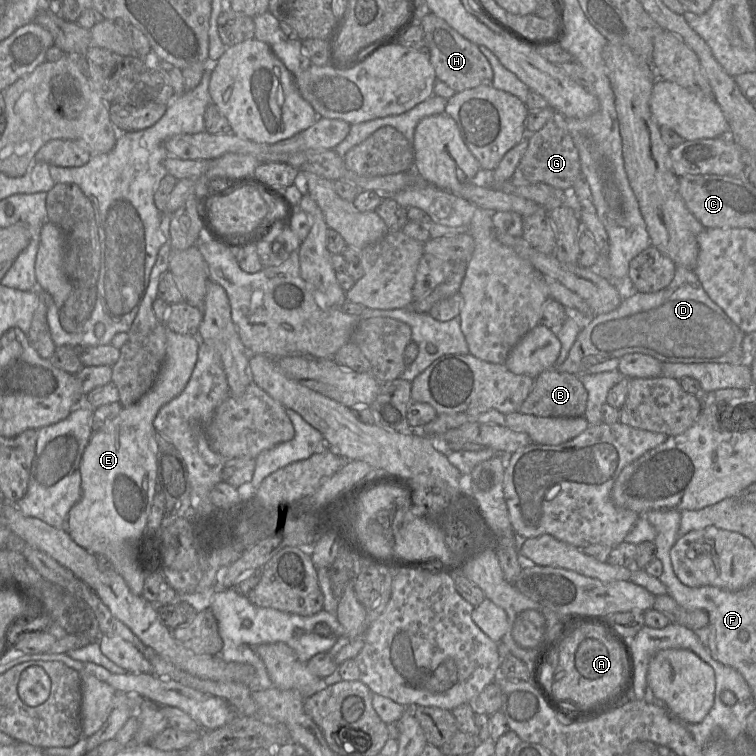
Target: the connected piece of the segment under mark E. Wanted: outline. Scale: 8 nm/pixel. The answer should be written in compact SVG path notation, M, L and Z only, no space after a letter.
M166 328L166 358L152 388L135 404L122 407L110 422L93 432L81 458L81 497L68 513L66 531L81 547L105 559L125 580L131 592L142 595L146 575L134 562L131 543L147 528L147 521L156 492L157 431L153 422L159 410L185 389L195 367L199 342L197 335L182 335Z

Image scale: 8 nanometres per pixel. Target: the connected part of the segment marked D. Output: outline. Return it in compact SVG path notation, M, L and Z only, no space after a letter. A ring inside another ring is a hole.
M676 266L672 282L654 293L637 292L624 298L613 311L593 316L579 332L566 360L557 367L560 372L574 375L590 366L612 358L620 359L626 354L649 355L662 363L729 363L741 364L748 360L742 351L742 341L746 334L708 296L694 271Z

